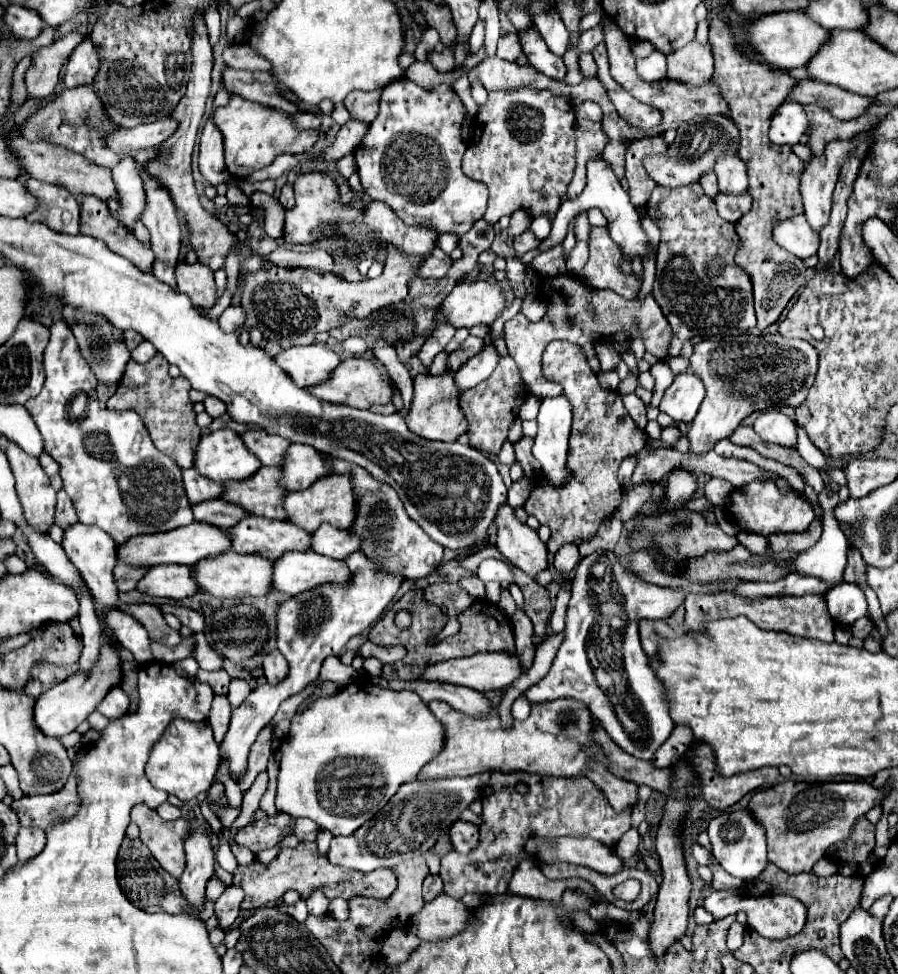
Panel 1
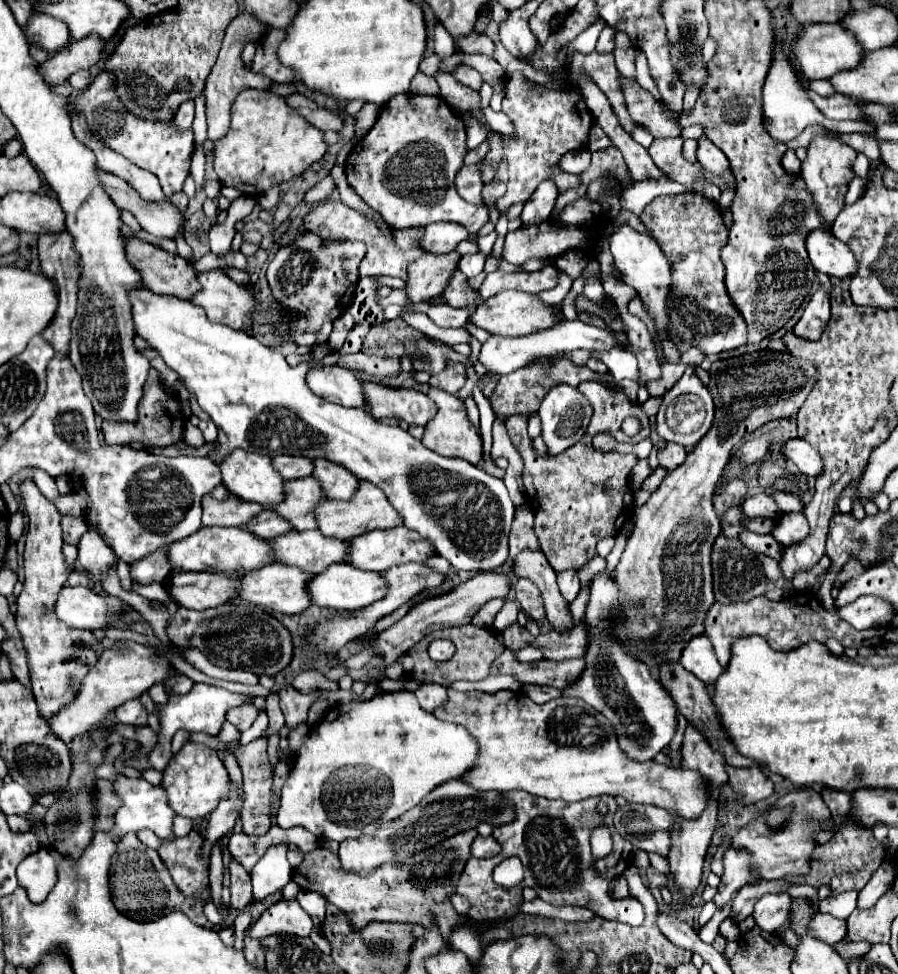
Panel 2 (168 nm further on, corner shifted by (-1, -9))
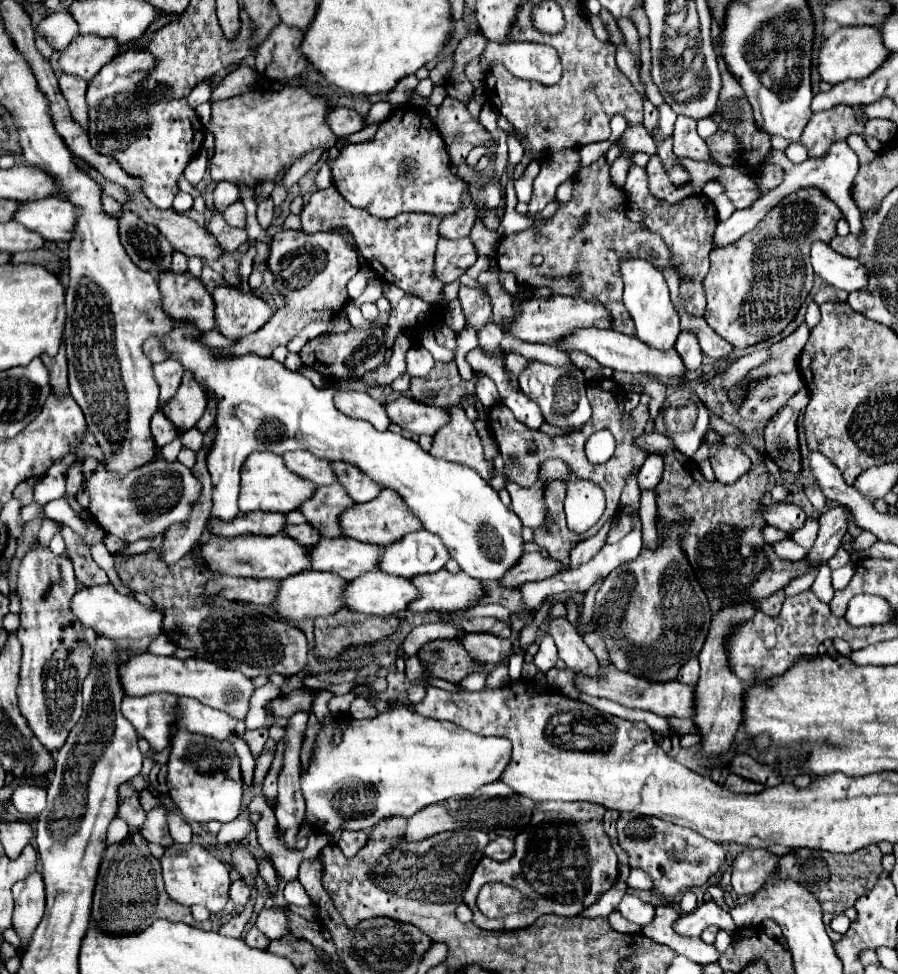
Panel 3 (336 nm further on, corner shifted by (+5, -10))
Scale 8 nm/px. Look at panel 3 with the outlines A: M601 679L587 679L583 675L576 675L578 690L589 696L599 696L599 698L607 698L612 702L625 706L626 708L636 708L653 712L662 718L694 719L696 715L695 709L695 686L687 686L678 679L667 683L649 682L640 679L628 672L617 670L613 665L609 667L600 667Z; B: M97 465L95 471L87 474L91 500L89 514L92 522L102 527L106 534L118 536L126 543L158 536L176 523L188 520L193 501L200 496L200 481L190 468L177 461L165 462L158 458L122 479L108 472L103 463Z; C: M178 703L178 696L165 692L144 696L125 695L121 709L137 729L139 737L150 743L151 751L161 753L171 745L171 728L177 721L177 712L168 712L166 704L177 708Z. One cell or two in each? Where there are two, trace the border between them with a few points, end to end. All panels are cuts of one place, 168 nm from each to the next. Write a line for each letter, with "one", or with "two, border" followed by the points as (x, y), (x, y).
A: one
B: one
C: one

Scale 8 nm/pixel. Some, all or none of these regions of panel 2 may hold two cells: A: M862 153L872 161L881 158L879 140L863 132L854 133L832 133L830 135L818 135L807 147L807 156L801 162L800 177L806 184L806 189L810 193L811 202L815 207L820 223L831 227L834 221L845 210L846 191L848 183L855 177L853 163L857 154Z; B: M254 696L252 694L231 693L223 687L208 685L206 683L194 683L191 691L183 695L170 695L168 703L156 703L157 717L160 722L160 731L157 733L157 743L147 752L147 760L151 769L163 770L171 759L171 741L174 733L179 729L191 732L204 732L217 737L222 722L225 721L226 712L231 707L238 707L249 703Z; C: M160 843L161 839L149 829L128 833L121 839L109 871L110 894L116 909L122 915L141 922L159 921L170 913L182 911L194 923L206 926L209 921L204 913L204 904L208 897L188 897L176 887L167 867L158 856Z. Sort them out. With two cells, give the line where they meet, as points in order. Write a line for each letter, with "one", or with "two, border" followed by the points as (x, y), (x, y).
A: two, border (835, 133), (842, 142), (848, 144), (857, 153)
B: one
C: two, border (135, 832), (140, 841), (149, 848), (156, 850)

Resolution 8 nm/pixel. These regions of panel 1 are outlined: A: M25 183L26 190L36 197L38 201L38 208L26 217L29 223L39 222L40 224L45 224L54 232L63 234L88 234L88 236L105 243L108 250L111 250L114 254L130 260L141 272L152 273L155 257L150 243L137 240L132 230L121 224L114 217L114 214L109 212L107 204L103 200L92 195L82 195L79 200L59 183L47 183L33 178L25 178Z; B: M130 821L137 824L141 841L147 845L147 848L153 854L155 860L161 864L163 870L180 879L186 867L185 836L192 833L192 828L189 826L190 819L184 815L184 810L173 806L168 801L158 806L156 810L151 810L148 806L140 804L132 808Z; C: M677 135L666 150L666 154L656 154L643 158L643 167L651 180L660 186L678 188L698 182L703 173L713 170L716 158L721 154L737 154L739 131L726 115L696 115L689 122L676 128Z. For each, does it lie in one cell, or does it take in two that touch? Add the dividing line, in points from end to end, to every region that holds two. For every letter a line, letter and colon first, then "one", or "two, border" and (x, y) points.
A: two, border (79, 200), (79, 216), (80, 232)
B: two, border (156, 810), (167, 821), (176, 820), (183, 815)
C: one

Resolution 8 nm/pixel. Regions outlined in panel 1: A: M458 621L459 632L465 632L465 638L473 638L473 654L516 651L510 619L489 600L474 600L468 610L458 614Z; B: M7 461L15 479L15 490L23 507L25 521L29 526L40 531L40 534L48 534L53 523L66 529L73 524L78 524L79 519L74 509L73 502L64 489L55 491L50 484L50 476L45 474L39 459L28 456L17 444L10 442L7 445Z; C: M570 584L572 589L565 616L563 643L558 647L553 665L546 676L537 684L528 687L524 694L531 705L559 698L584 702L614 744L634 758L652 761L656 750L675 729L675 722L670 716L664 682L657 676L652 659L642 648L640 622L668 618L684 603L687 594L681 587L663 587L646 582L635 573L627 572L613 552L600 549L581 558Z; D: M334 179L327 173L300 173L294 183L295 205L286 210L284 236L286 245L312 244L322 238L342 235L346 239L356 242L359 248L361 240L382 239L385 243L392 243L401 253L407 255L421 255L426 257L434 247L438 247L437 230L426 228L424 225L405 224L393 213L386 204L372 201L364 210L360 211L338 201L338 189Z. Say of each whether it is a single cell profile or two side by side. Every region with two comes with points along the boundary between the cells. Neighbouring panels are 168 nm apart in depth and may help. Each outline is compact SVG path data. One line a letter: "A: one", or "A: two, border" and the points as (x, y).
A: one
B: two, border (56, 491), (55, 507), (54, 522)
C: one
D: one

